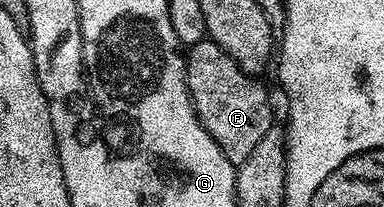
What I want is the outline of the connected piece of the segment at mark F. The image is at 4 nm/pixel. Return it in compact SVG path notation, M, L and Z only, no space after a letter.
M207 38L191 45L184 56L184 77L194 110L202 126L218 142L222 154L231 164L239 166L250 158L254 146L274 127L272 100L261 81L247 76L221 48Z

